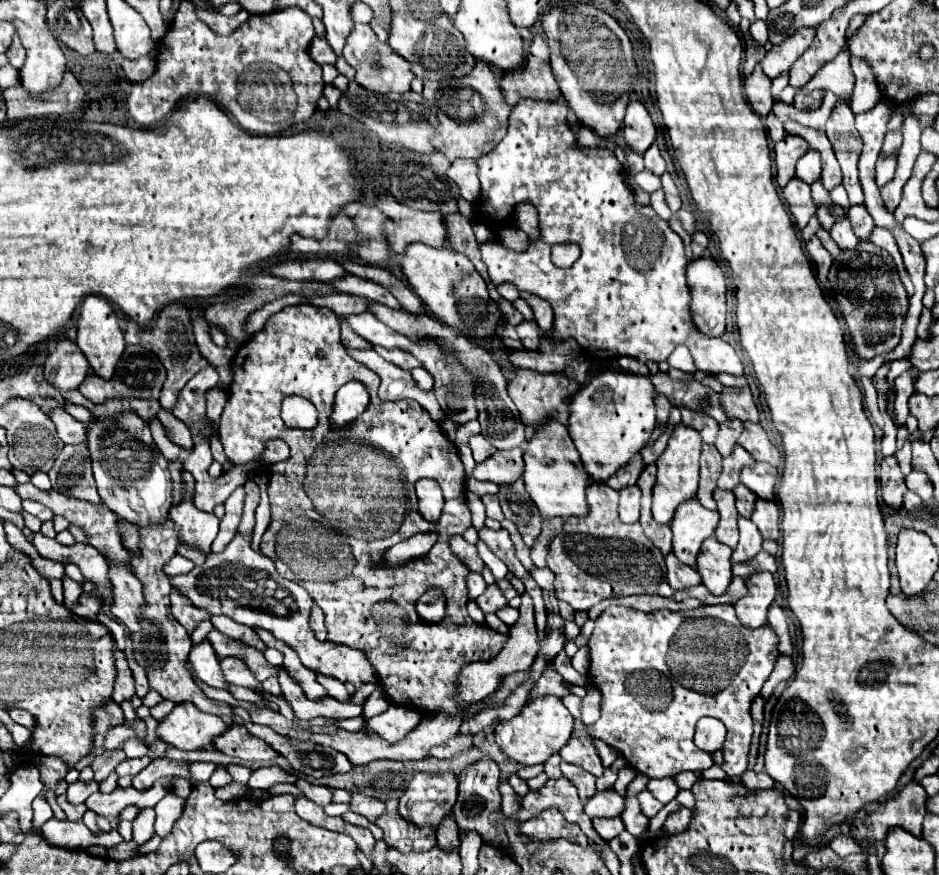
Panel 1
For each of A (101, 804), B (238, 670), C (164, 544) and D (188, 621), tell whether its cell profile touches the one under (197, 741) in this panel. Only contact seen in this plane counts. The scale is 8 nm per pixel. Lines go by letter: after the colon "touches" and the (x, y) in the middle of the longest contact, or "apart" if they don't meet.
A: apart
B: apart
C: touches (200, 710)
D: apart

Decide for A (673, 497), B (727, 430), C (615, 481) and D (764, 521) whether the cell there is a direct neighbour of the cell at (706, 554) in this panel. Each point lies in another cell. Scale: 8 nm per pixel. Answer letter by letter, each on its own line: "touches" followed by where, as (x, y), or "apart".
A: apart
B: apart
C: apart
D: apart

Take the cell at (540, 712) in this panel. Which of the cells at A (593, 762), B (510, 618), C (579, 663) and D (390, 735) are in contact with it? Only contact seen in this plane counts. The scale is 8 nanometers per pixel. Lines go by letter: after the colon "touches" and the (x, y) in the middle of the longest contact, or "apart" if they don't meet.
A: touches (569, 737)
B: apart
C: apart
D: apart

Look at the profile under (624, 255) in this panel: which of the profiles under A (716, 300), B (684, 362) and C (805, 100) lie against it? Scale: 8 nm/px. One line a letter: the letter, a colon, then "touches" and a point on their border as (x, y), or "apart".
A: touches (690, 304)
B: touches (688, 351)
C: apart

